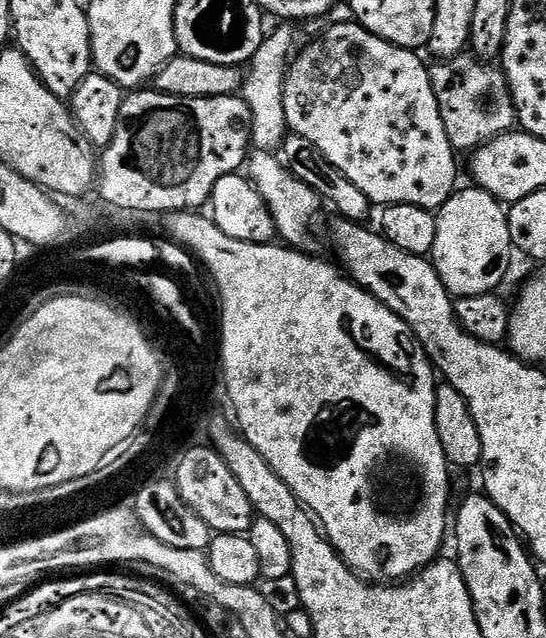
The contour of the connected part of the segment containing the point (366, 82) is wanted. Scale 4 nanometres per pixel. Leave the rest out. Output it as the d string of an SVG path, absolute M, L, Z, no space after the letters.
M348 21L349 23L337 23L322 33L321 39L309 43L301 52L296 52L295 58L288 64L285 72L285 84L283 85L283 113L289 126L289 131L299 137L307 137L355 189L363 189L370 204L388 205L390 203L406 203L407 205L419 205L423 209L436 212L453 196L457 183L457 159L451 141L447 141L447 129L443 129L443 117L439 113L439 101L435 101L435 89L429 80L430 68L420 59L417 51L409 51L405 47L396 47L393 43L383 41L375 33L371 33L360 23Z

